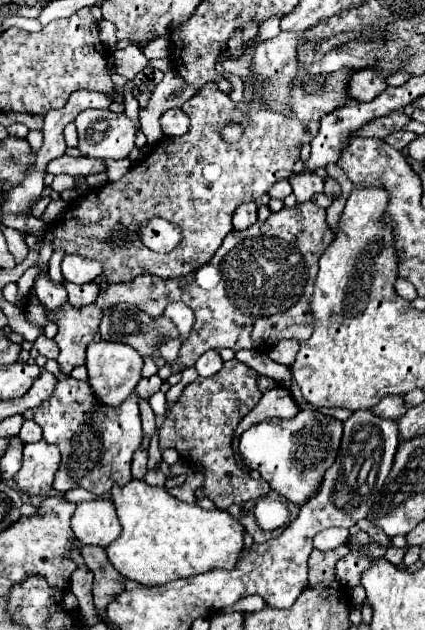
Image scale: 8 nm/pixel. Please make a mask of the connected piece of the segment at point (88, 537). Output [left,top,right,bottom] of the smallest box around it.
[71,497,121,547]

